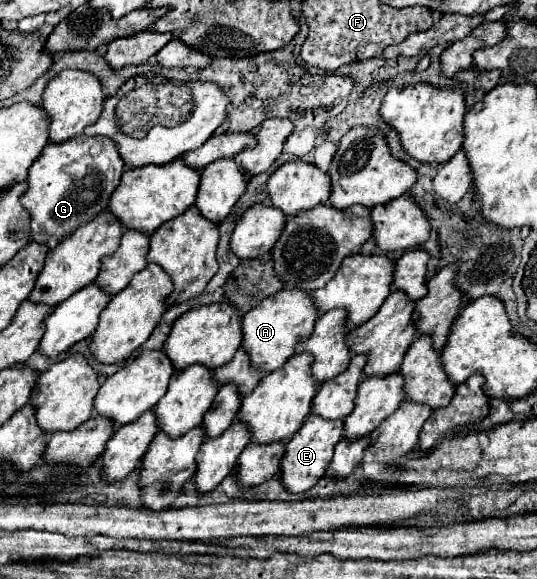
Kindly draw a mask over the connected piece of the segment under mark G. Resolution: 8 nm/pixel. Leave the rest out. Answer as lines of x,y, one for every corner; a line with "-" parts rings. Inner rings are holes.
80,135
58,145
48,143
40,157
32,163
28,173
28,189
24,197
20,197
22,207
30,213
32,219
32,241
54,249
60,241
64,241
64,237
70,237
78,227
100,215
108,207
108,199
120,183
122,173
124,161
116,153
116,145
108,137
-
92,149
100,149
100,155
-
86,155
92,159
88,173
82,179
72,179
72,175
66,169

